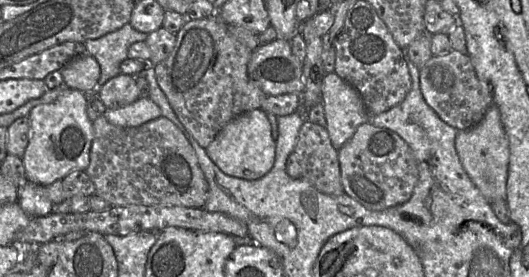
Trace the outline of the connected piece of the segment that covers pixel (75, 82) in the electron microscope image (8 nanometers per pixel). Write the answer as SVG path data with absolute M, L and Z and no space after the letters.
M87 53L81 54L70 60L59 71L67 88L83 93L99 92L96 85L100 76L100 67L93 56Z

